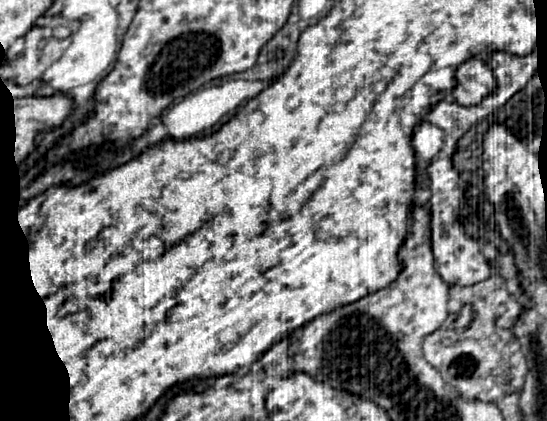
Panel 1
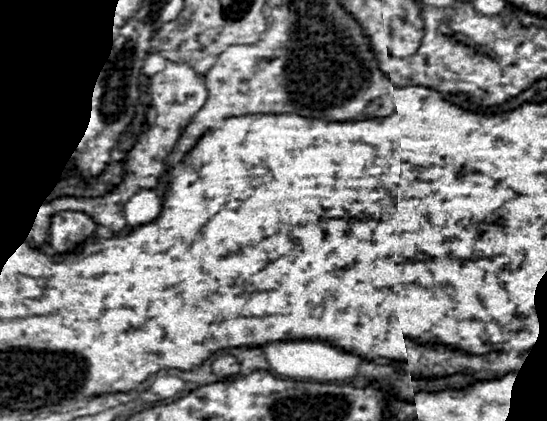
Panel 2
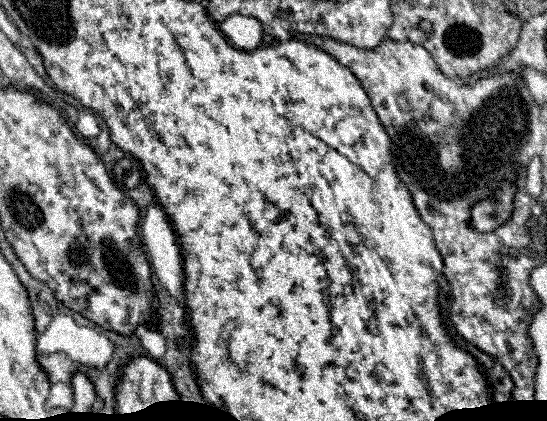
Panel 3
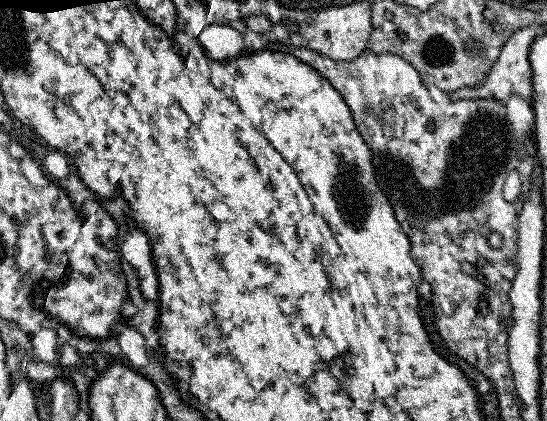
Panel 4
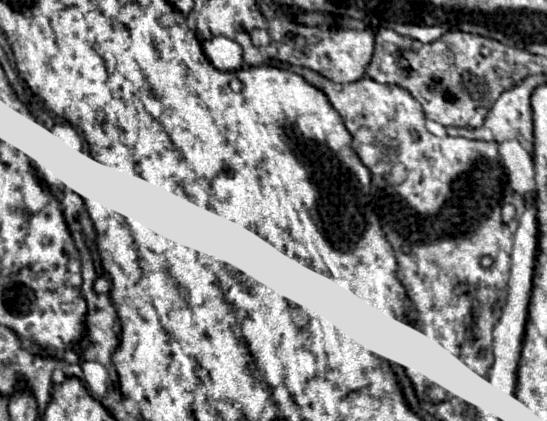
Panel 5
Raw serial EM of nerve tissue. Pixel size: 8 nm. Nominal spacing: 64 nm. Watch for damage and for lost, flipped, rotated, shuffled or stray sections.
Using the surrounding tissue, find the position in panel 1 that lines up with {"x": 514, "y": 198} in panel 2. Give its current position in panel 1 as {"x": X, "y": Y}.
{"x": 109, "y": 330}

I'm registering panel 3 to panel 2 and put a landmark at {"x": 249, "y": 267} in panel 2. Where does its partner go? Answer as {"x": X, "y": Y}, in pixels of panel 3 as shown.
{"x": 229, "y": 156}

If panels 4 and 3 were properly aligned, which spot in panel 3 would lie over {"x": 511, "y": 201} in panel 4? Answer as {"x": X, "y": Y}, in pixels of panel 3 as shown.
{"x": 531, "y": 189}

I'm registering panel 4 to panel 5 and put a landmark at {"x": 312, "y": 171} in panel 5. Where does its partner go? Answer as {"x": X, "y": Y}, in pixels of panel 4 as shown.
{"x": 318, "y": 151}

